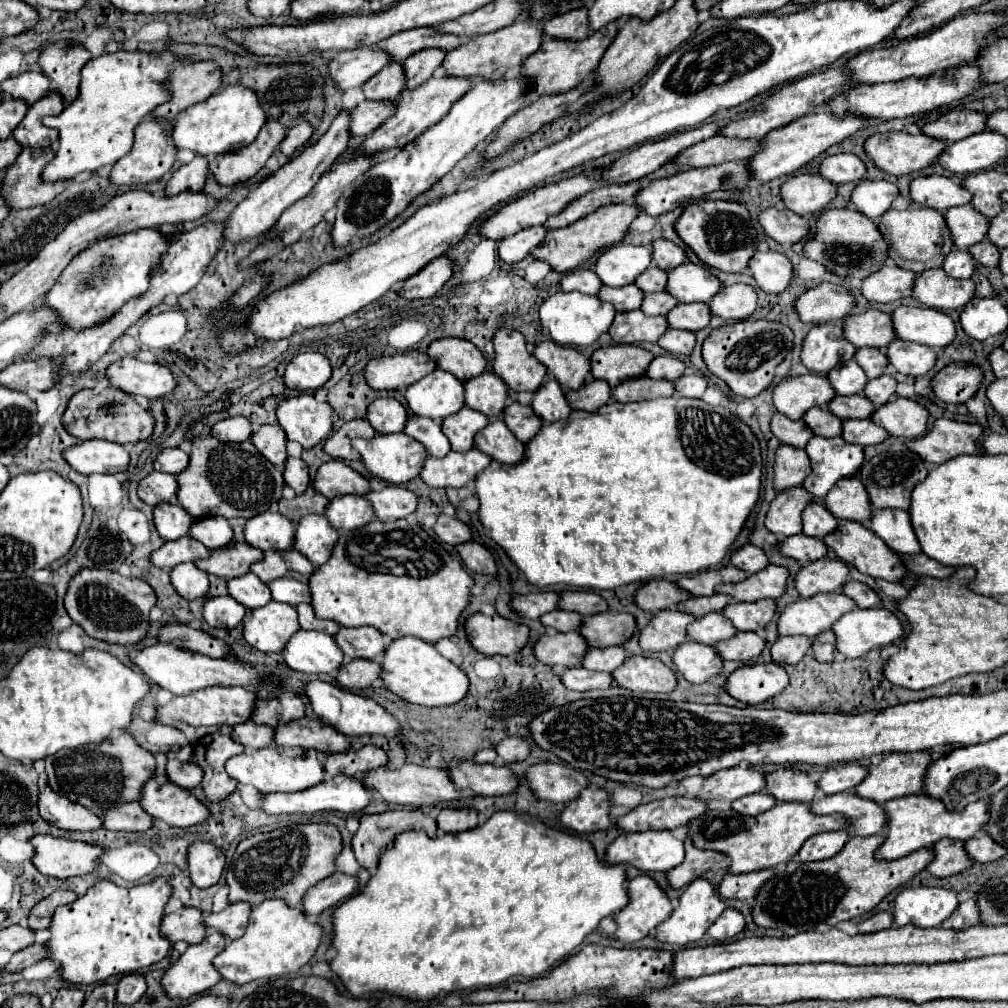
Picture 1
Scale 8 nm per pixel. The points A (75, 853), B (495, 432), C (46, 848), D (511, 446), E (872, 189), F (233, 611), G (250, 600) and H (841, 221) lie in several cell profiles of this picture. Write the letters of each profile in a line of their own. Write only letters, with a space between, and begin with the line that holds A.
A C
B D
E
F
G
H

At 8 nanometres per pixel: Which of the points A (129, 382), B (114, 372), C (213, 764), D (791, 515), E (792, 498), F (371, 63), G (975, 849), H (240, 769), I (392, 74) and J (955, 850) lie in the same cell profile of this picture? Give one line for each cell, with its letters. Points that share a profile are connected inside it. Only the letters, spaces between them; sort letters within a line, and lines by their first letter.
A B
C
D E
F
G
H
I
J

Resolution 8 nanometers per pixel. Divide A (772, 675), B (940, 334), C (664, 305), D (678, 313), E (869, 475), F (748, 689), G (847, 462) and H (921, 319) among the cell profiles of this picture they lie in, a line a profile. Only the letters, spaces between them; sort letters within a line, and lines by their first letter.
A F
B H
C
D
E
G

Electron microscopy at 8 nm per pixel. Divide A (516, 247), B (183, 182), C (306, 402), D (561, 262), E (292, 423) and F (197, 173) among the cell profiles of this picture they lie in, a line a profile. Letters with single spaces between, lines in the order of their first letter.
A
B F
C E
D

